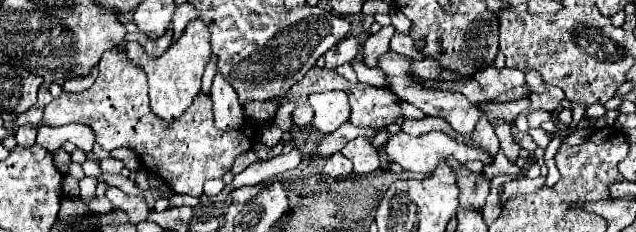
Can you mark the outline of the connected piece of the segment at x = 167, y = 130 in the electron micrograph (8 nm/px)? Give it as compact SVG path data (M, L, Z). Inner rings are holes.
M111 48L99 62L97 82L85 92L63 92L59 98L51 100L45 106L43 120L47 126L65 126L71 122L91 126L97 142L107 152L119 146L135 150L141 158L141 164L151 174L163 178L177 194L189 196L201 196L205 180L221 178L231 170L239 154L251 150L251 140L247 138L253 136L253 126L245 124L241 132L219 132L213 124L211 98L203 92L195 98L179 122L167 122L155 116L149 108L147 92L147 78L141 72L137 78L137 68L133 62L129 62L127 54L121 48Z

